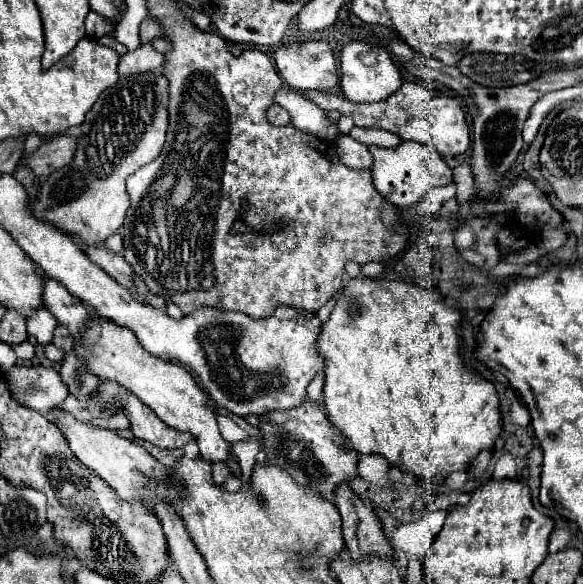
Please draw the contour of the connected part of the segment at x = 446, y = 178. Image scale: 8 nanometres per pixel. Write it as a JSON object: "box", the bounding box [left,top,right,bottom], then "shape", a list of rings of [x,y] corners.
{"box":[370,140,452,206],"shape":[[[406,140],[396,148],[370,146],[370,152],[374,156],[372,184],[380,192],[380,196],[384,196],[394,206],[418,204],[428,190],[436,186],[446,186],[452,182],[452,170],[446,166],[440,154],[434,148],[416,144],[414,140]]]}

